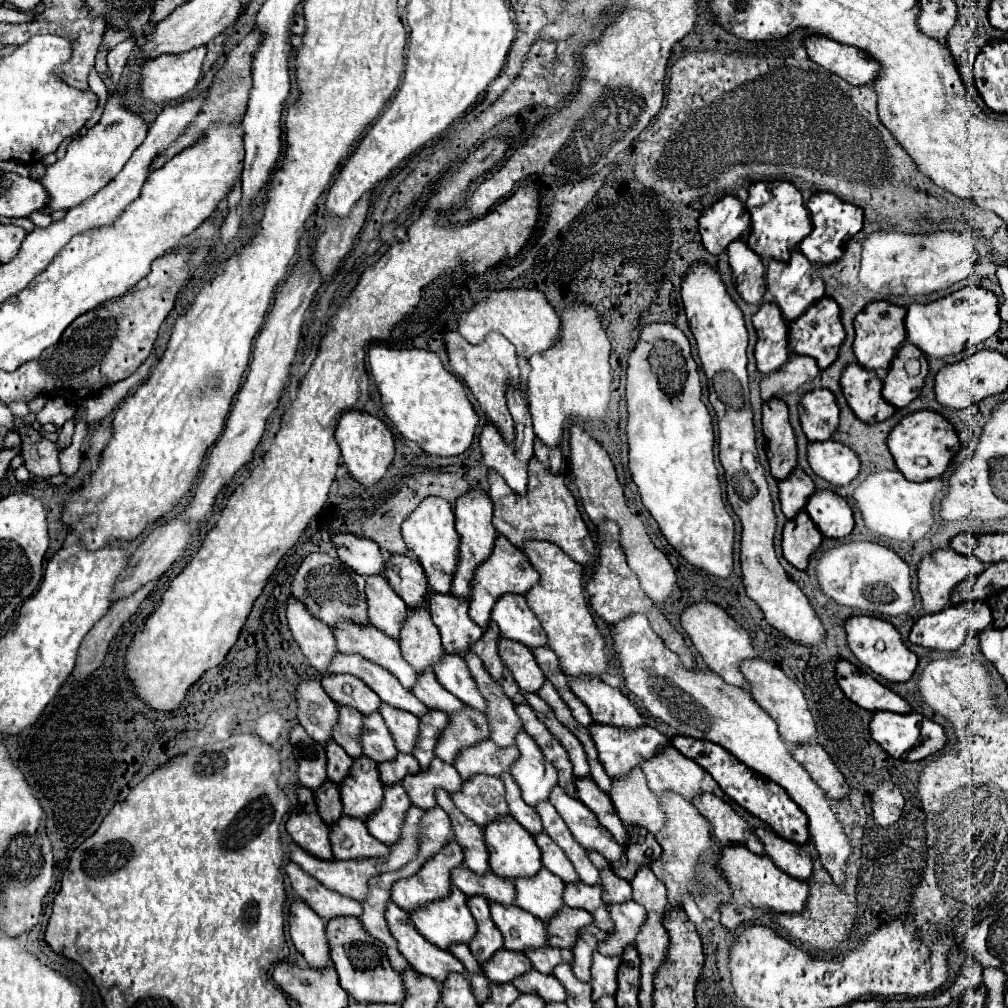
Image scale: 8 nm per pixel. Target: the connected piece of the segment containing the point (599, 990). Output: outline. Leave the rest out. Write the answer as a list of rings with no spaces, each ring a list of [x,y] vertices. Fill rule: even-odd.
[[[599,952],[593,954],[593,966],[591,966],[591,988],[593,988],[593,1000],[599,1000],[603,994],[615,994],[617,992],[617,968],[621,964],[621,958],[617,956],[603,956]]]

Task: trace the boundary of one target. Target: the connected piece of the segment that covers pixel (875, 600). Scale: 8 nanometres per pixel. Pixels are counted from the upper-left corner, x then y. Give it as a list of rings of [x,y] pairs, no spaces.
[[[845,542],[823,552],[815,562],[821,590],[841,606],[865,610],[875,616],[899,616],[913,608],[909,566],[877,542]]]

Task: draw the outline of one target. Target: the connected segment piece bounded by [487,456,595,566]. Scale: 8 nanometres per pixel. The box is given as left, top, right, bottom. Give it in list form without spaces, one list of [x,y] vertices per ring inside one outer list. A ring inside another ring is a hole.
[[[535,456],[529,460],[529,480],[527,494],[519,496],[511,492],[507,482],[497,472],[487,472],[489,482],[489,498],[493,502],[493,526],[499,534],[503,534],[511,544],[521,548],[523,540],[547,540],[557,544],[567,556],[575,562],[587,566],[595,560],[595,544],[589,536],[587,524],[577,510],[577,502],[571,490],[565,486],[561,474],[549,472]]]

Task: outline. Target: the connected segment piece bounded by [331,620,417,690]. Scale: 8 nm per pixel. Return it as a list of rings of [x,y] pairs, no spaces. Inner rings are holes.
[[[339,620],[339,624],[335,624],[331,630],[335,632],[339,652],[361,654],[363,658],[389,670],[407,690],[413,688],[417,674],[403,660],[397,640],[391,640],[385,632],[379,632],[377,628],[373,628],[373,624],[359,628],[359,624],[351,624],[347,620]]]

